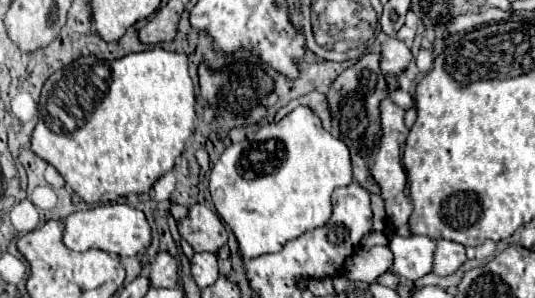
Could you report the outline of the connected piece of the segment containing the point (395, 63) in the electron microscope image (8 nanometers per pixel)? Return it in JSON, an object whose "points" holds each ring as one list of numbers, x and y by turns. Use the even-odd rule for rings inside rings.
{"points":[[389,37,381,47,381,71,383,73,403,73,411,61,409,47,397,37]]}

